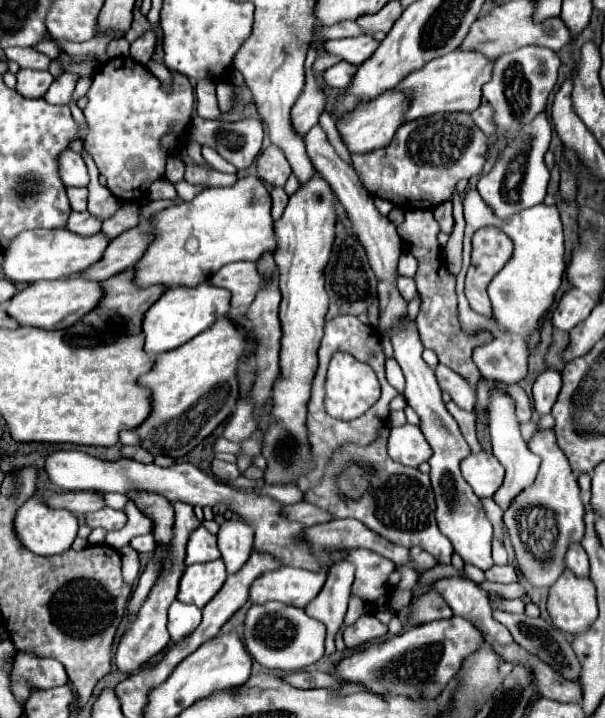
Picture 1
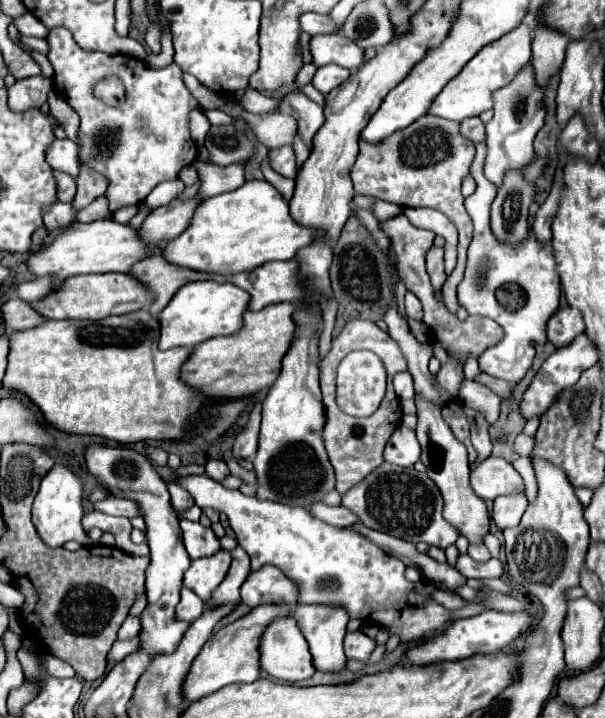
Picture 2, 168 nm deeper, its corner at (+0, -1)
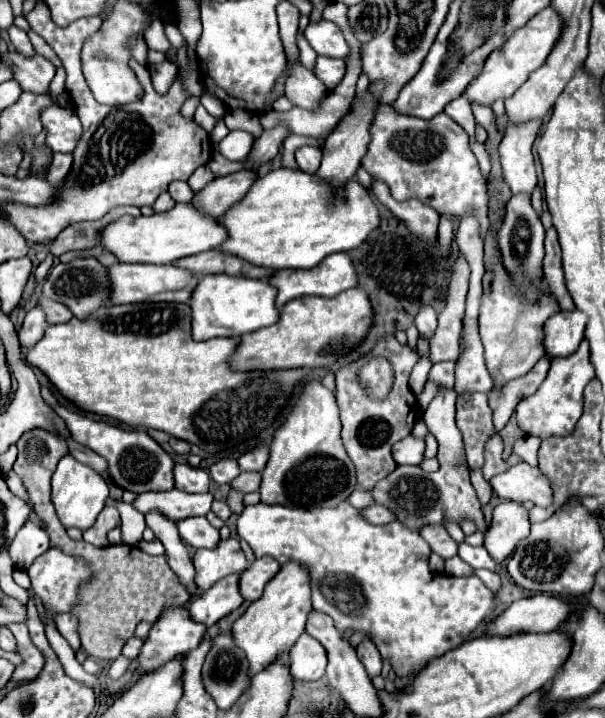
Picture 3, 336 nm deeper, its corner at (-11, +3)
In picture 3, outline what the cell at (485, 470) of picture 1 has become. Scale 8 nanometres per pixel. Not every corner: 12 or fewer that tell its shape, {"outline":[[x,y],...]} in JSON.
{"outline":[[528,463],[494,475],[490,485],[502,499],[552,503],[552,489]]}

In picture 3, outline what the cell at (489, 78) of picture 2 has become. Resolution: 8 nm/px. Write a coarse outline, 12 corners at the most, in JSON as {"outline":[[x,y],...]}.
{"outline":[[534,15],[466,87],[470,103],[508,99],[546,61],[562,29]]}

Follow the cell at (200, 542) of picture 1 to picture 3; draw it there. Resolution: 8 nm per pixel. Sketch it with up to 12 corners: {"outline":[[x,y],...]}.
{"outline":[[206,517],[178,521],[180,537],[196,549],[220,543]]}

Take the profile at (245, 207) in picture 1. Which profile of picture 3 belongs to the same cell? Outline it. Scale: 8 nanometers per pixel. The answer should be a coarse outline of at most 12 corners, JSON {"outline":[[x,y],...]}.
{"outline":[[276,169],[220,219],[216,249],[266,269],[316,267],[380,221],[356,179],[336,199]]}

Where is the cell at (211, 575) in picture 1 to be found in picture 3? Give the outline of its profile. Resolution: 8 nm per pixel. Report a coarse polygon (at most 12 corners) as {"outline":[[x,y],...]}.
{"outline":[[238,539],[216,549],[198,549],[192,561],[196,585],[218,579],[248,567]]}

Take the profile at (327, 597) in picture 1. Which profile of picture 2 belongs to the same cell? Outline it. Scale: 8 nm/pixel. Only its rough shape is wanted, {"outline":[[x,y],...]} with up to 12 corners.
{"outline":[[297,605],[313,665],[345,669],[349,615],[339,607]]}

